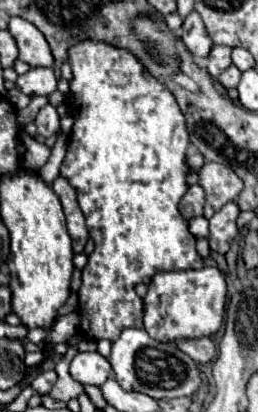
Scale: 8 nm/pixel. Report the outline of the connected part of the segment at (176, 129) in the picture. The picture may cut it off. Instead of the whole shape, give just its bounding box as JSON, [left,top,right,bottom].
[61,39,203,341]

